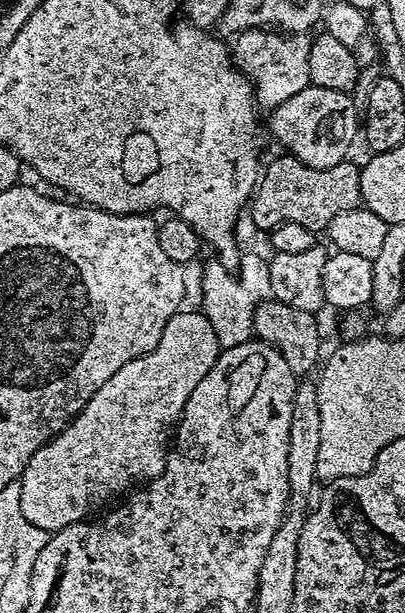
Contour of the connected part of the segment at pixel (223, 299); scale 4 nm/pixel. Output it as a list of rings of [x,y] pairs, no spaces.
[[[245,252],[237,267],[240,280],[236,279],[233,272],[229,272],[218,259],[212,259],[201,270],[203,277],[203,301],[201,303],[202,313],[211,323],[218,343],[222,349],[233,348],[234,345],[244,344],[253,336],[253,313],[256,306],[267,302],[272,296],[270,289],[270,273],[268,262],[264,257],[256,253]]]

